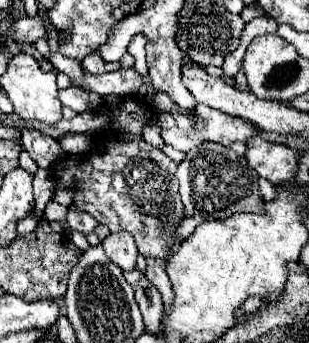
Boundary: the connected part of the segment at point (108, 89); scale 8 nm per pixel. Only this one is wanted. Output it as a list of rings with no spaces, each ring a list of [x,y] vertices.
[[[50,53],[48,61],[54,65],[58,73],[64,73],[70,77],[72,87],[80,87],[92,93],[98,93],[100,97],[106,95],[136,95],[142,87],[142,75],[134,69],[122,69],[122,71],[110,71],[102,75],[86,73],[82,69],[80,61],[74,61],[70,57],[64,57],[62,53]]]

